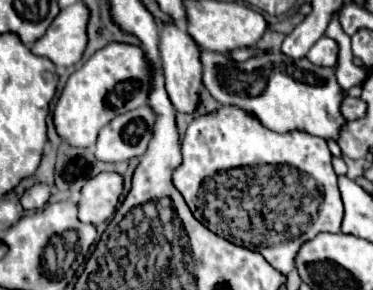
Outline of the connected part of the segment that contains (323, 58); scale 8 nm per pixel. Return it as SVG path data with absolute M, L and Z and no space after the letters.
M322 36L308 52L306 56L314 66L320 66L320 68L332 68L336 66L336 60L338 60L338 44L332 40L332 38L326 38Z

